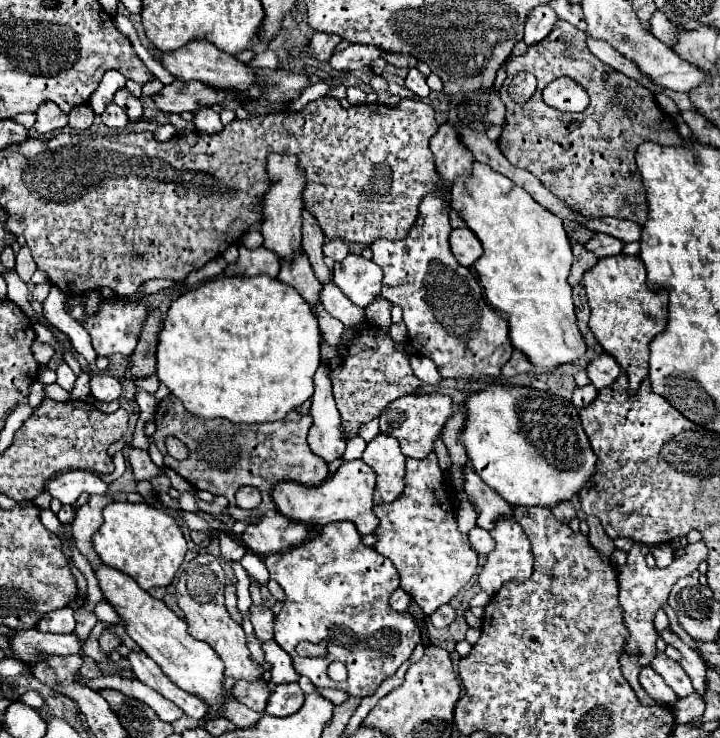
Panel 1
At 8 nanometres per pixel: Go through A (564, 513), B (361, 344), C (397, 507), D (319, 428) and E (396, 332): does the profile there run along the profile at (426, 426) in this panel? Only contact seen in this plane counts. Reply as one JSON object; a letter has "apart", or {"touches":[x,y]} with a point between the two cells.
{"A":"apart","B":{"touches":[393,400]},"C":{"touches":[419,458]},"D":"apart","E":"apart"}

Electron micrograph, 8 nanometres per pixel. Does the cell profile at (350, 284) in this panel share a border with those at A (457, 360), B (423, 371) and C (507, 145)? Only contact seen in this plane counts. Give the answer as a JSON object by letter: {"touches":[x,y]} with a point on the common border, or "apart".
{"A":{"touches":[382,274]},"B":"apart","C":"apart"}

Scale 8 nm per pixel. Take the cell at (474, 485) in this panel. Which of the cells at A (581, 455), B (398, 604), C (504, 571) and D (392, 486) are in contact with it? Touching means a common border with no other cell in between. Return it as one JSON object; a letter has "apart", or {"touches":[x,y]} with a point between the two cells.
{"A":{"touches":[488,484]},"B":"apart","C":{"touches":[499,518]},"D":"apart"}

